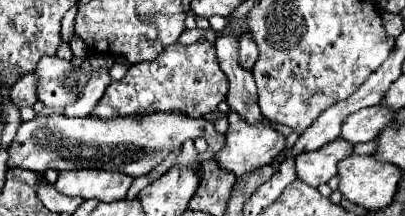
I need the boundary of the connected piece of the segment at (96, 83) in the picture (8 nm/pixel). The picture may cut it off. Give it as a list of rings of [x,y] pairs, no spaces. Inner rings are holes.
[[[106,70],[100,72],[92,72],[88,78],[88,84],[84,86],[84,90],[80,92],[78,100],[70,106],[64,108],[66,116],[90,116],[92,110],[96,108],[96,104],[100,102],[106,86],[110,84],[110,76]]]

